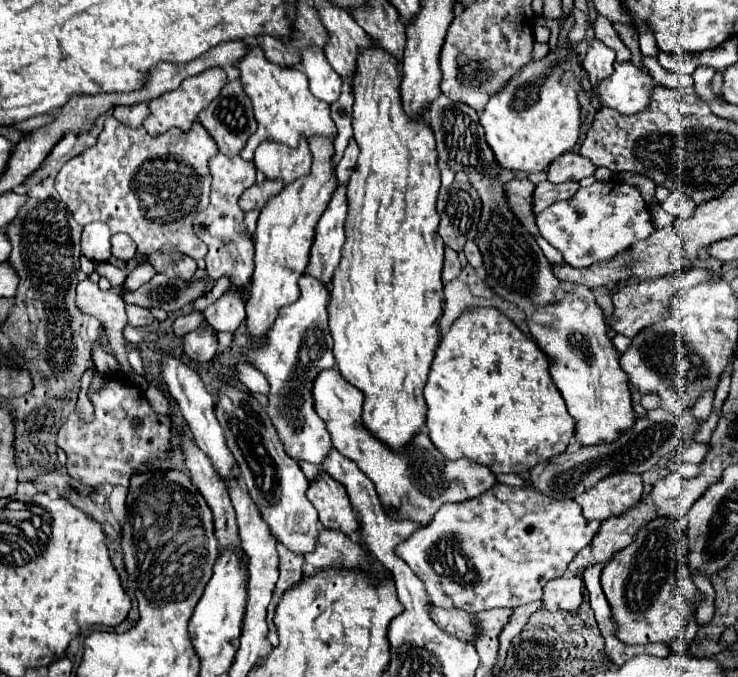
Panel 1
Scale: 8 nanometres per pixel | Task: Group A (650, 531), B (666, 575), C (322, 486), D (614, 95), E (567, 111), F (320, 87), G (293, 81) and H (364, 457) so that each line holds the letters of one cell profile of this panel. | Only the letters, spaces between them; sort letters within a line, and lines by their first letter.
A B
C
D
E
F
G
H

